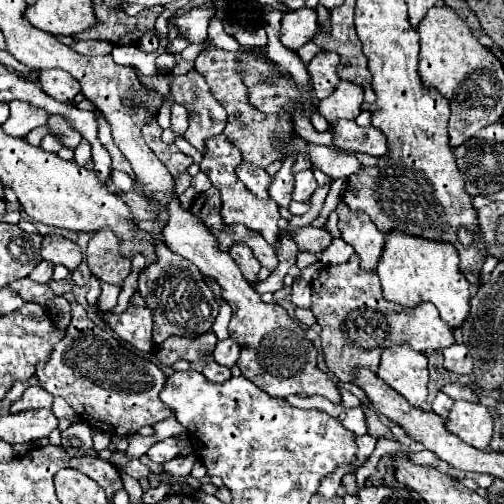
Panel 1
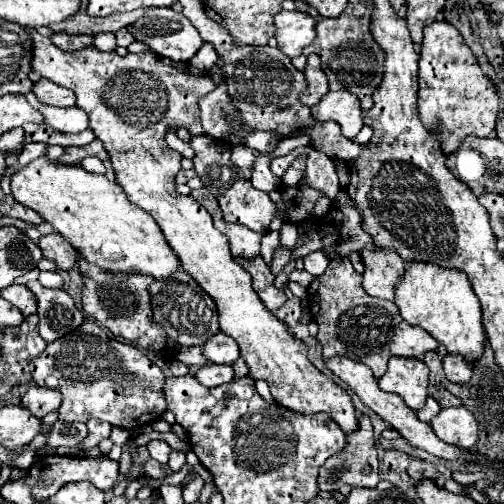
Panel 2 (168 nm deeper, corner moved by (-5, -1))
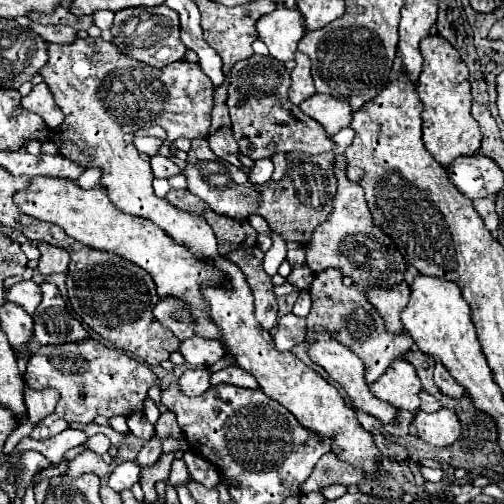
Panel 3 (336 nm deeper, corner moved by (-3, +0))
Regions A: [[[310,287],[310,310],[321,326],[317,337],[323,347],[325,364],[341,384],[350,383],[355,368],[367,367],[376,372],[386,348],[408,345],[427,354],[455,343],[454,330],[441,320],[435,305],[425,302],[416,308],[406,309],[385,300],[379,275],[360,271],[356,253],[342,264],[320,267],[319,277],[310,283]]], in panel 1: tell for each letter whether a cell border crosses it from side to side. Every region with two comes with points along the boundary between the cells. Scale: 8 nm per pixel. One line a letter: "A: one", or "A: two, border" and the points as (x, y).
A: one

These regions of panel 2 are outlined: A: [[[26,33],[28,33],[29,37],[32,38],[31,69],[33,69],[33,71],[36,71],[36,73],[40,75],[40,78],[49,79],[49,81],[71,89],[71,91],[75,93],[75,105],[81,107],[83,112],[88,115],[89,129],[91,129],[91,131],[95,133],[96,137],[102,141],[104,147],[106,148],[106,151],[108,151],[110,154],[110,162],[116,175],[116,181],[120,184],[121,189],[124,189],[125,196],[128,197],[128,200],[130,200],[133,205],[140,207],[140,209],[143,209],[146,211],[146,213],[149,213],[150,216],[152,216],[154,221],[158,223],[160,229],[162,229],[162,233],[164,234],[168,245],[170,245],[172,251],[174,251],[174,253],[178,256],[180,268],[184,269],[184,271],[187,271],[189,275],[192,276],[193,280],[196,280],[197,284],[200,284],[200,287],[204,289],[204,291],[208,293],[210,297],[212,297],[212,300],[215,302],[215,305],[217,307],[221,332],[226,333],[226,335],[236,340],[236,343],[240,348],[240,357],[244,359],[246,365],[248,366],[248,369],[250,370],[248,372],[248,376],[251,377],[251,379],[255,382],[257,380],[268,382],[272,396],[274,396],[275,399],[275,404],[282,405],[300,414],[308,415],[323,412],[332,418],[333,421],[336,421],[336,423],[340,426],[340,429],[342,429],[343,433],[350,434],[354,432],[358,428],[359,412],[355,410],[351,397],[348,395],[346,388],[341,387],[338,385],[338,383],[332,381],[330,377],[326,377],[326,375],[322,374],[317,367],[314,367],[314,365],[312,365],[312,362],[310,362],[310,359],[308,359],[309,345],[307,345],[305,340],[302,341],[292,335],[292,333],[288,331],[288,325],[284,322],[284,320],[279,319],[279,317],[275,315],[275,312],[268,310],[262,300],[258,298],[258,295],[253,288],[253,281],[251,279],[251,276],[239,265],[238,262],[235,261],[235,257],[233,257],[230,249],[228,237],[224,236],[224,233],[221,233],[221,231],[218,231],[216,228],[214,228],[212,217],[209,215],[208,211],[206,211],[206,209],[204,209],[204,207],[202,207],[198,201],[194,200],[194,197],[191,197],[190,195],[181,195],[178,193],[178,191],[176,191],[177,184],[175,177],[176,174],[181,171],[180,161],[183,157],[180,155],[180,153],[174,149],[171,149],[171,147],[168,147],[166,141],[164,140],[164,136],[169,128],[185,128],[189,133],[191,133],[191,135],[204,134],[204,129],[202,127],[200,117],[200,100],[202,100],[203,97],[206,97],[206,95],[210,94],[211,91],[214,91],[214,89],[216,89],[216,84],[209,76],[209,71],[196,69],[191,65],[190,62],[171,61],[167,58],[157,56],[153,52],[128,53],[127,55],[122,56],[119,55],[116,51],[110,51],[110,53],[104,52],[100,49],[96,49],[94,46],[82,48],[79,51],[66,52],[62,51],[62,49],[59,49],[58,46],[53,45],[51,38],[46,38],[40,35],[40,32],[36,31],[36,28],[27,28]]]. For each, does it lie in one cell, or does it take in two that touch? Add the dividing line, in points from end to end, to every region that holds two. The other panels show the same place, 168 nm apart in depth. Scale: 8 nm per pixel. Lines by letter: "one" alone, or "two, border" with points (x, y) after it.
A: one

